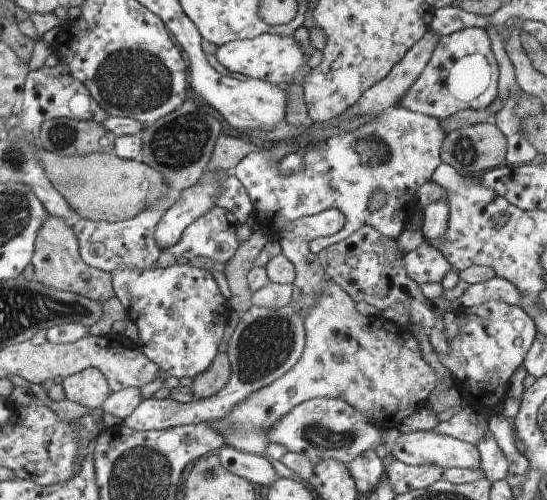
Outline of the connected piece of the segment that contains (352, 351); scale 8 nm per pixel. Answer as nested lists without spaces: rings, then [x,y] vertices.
[[[332,279],[323,284],[323,292],[319,300],[309,306],[309,314],[305,316],[306,346],[302,352],[302,358],[290,371],[281,375],[274,383],[261,388],[253,395],[247,396],[243,404],[234,408],[227,416],[227,430],[223,434],[225,444],[244,453],[266,455],[270,439],[267,436],[267,428],[274,426],[277,420],[281,420],[289,411],[293,411],[298,404],[305,403],[308,399],[318,397],[345,400],[349,406],[362,412],[369,420],[375,420],[383,424],[395,420],[401,420],[415,412],[419,406],[426,404],[430,394],[443,380],[434,370],[434,366],[422,357],[419,343],[406,328],[393,321],[388,321],[382,316],[368,317],[358,311],[358,303],[344,288],[335,284]]]

